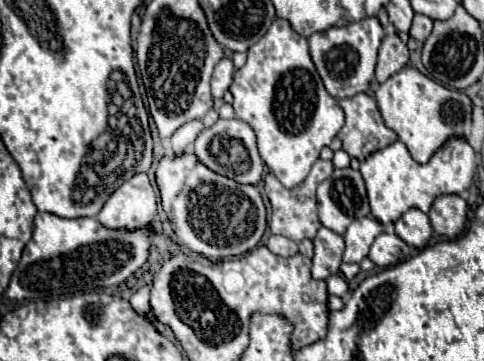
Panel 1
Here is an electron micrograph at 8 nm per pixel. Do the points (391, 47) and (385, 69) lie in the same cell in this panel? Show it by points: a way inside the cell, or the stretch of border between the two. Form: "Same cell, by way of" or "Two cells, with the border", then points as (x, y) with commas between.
Same cell, by way of (388, 65)

